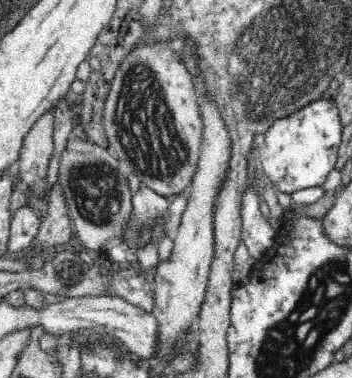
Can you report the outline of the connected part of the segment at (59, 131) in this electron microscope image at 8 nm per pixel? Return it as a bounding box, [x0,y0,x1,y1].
[49,101,74,189]

